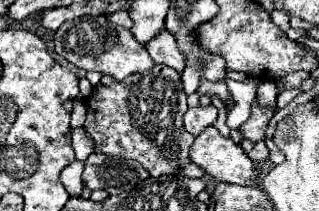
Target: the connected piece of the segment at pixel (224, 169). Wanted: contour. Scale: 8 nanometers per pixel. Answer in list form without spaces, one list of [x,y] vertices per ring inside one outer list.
[[[216,127],[204,129],[190,147],[190,159],[216,181],[234,185],[256,185],[258,169],[246,151],[232,139],[222,137]]]

